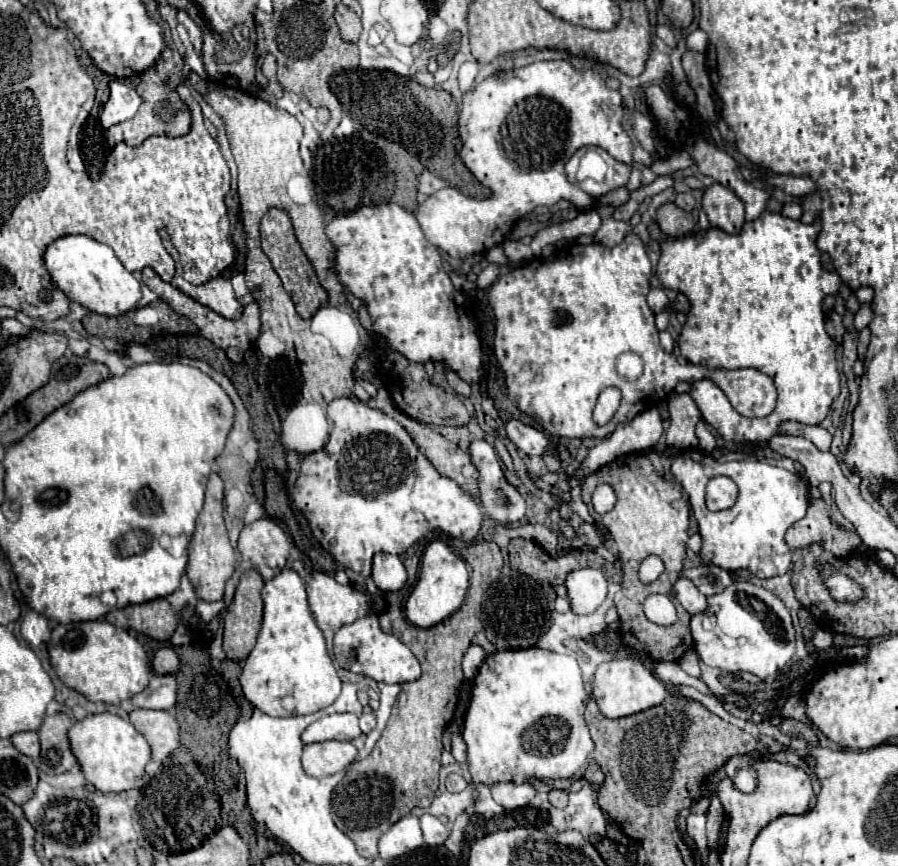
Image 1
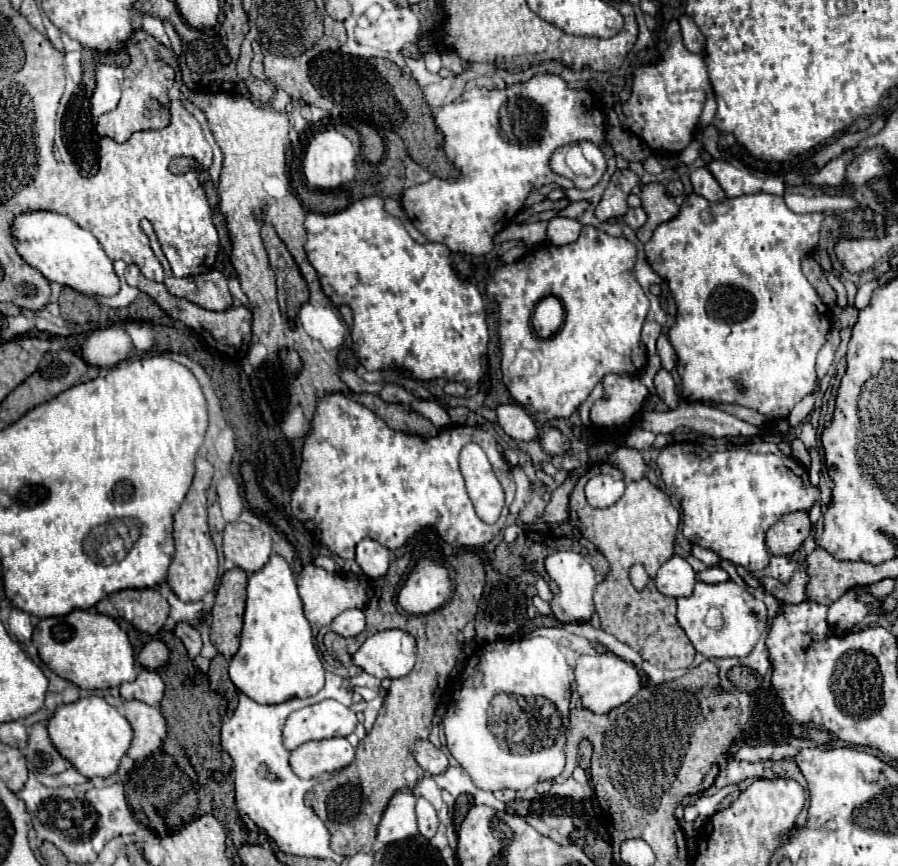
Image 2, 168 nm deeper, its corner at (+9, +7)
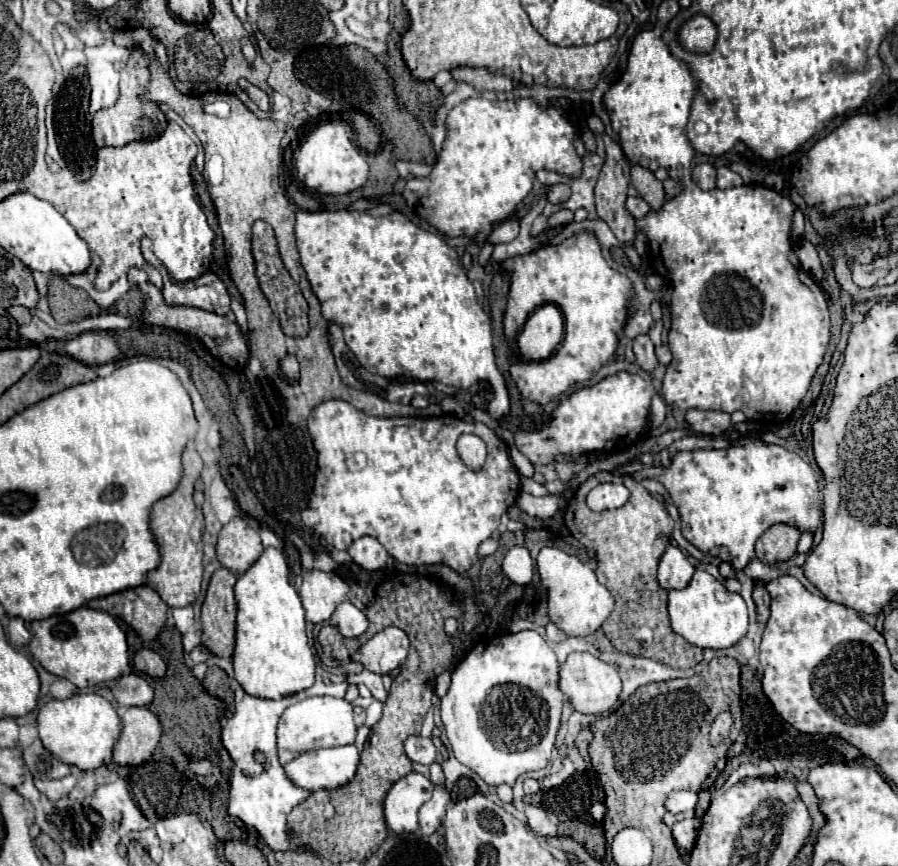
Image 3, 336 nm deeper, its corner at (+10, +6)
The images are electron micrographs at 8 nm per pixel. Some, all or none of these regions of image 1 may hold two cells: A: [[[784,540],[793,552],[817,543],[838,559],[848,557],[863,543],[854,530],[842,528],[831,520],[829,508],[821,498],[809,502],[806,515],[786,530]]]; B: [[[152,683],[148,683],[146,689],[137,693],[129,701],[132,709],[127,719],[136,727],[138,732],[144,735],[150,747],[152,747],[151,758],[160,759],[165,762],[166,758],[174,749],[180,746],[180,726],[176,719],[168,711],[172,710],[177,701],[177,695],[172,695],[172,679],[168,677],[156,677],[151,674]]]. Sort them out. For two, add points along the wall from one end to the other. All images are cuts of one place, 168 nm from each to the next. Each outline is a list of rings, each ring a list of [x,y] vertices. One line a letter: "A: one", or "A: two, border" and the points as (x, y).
A: one
B: two, border (132, 708), (141, 707), (167, 711)

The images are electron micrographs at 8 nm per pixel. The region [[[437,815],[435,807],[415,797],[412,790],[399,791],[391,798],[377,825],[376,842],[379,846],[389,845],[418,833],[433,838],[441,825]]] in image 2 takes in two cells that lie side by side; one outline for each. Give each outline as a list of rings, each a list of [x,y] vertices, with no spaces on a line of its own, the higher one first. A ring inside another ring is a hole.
[[[404,789],[391,798],[377,825],[376,842],[379,846],[406,840],[418,834],[415,806],[418,797]]]
[[[418,799],[415,806],[418,833],[424,838],[433,838],[441,825],[438,818],[438,811],[425,799]]]

